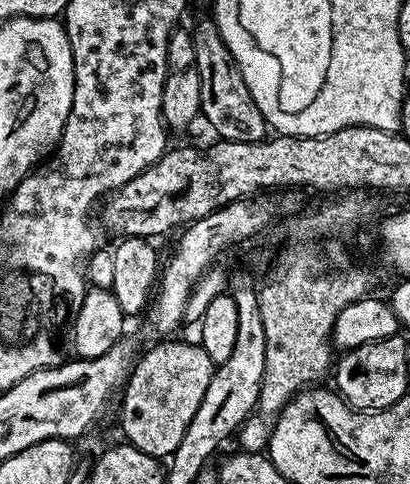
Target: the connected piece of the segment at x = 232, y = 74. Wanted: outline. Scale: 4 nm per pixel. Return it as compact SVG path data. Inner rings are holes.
M206 19L198 26L193 26L192 32L196 43L196 68L200 70L201 116L204 121L206 117L207 123L223 141L252 143L263 140L268 133L266 119L252 99L252 91L248 91L242 69L232 51L228 51L228 43L224 43L218 25L212 19Z

